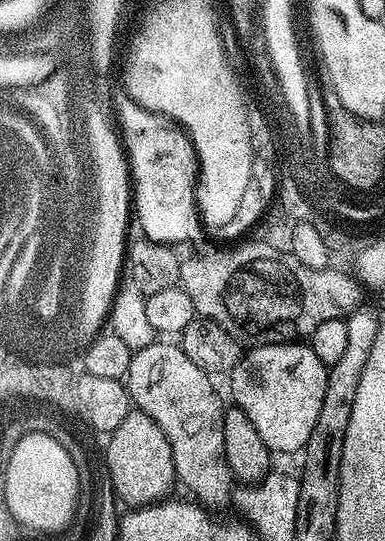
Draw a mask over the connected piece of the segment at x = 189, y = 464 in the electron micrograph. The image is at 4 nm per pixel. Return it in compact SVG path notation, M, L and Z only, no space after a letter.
M155 340L143 350L134 350L130 370L124 379L126 389L130 392L131 403L143 413L152 416L168 436L168 444L172 448L174 472L179 483L182 482L191 490L193 501L207 511L222 510L232 502L236 490L236 479L231 476L228 460L224 456L224 416L226 410L222 406L222 398L214 391L211 375L202 370L182 351L181 345L174 346L170 340Z

